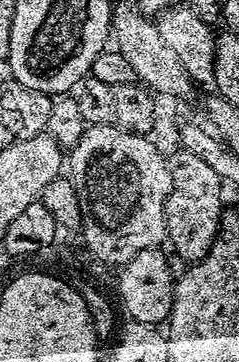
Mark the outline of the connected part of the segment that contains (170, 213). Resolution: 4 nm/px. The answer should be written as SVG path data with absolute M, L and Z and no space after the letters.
M176 149L173 155L169 154L167 156L167 160L172 188L168 194L166 209L164 210L166 239L169 244L172 242L171 250L178 257L182 257L185 264L191 265L197 259L206 257L206 253L212 247L212 242L218 237L220 217L222 214L222 206L220 207L220 187L222 187L222 180L218 177L218 173L214 173L214 169L210 169L210 165L206 165L206 161L202 161L202 157L197 157L195 153Z

